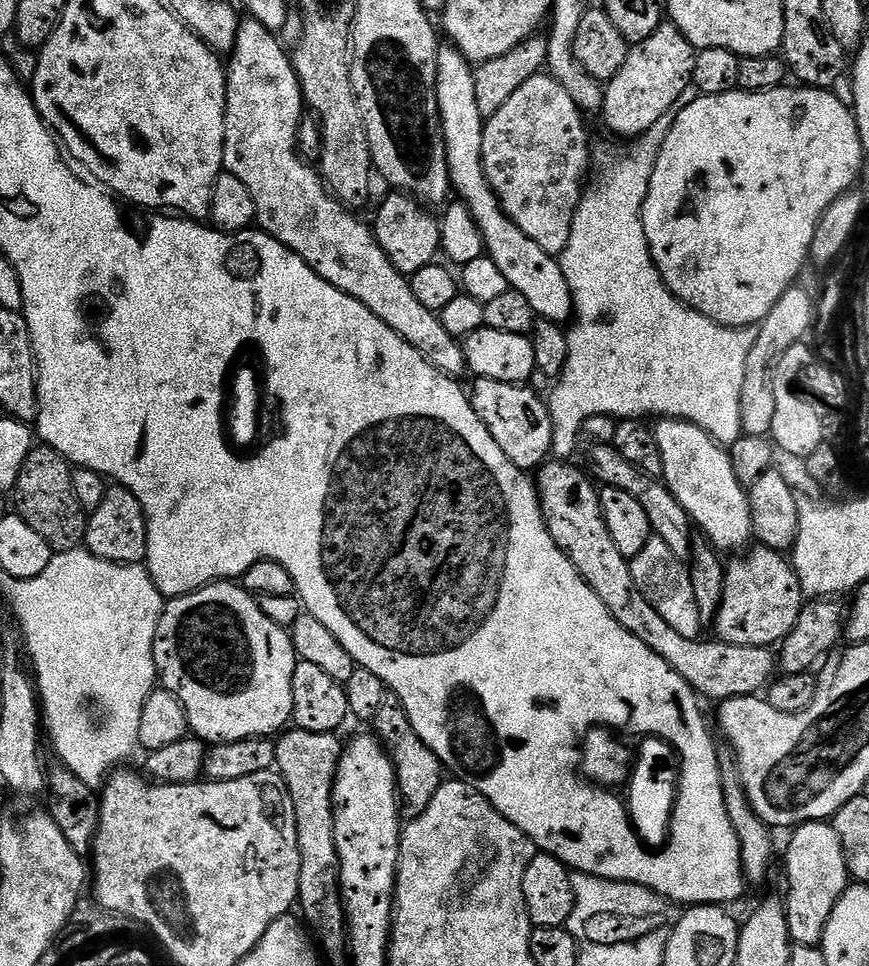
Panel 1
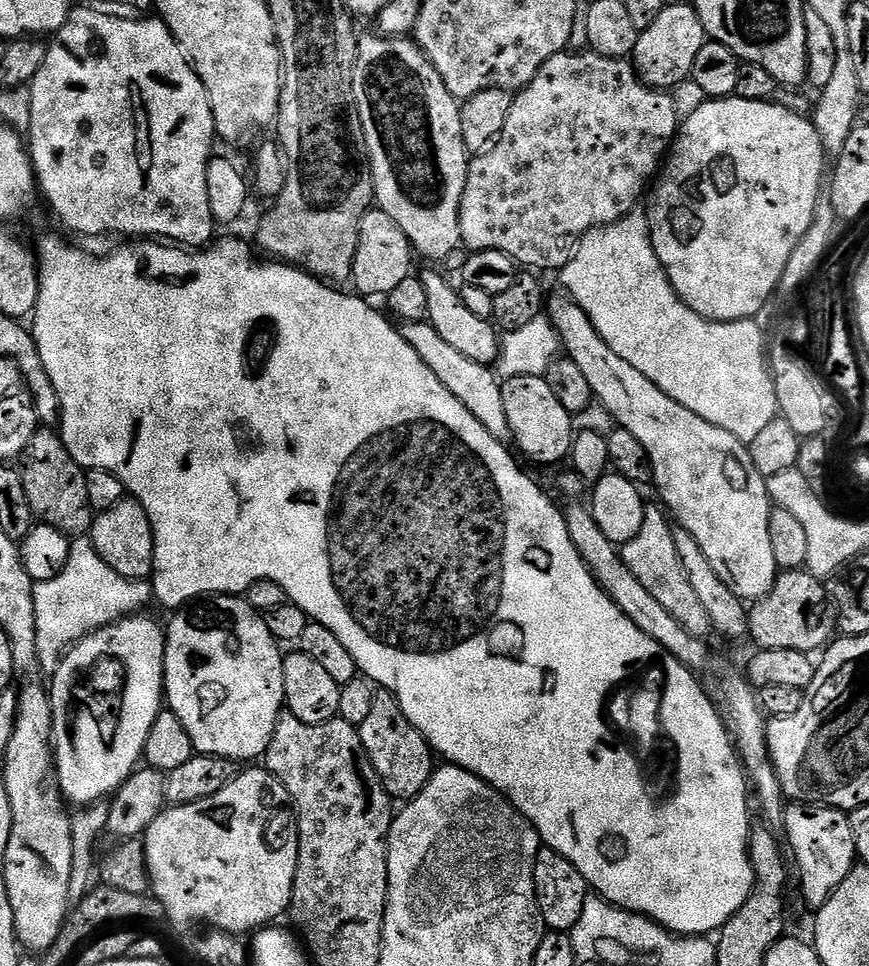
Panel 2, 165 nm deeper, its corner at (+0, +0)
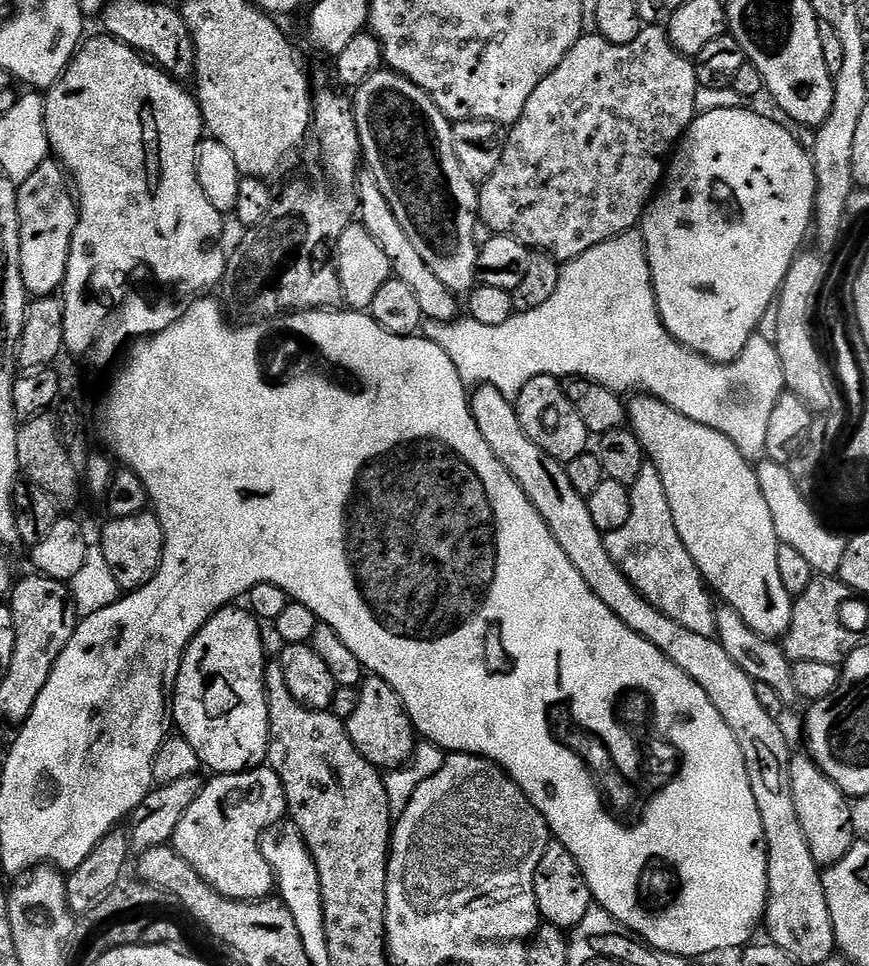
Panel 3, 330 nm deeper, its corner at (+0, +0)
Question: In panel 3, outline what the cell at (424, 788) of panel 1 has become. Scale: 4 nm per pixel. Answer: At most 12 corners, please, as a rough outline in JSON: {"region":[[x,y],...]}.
{"region":[[382,678],[360,681],[346,722],[377,770],[403,768],[418,733]]}

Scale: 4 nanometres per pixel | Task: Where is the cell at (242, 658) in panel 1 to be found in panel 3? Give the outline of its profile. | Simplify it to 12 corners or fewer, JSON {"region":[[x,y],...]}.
{"region":[[215,612],[170,716],[212,774],[268,758],[261,621]]}

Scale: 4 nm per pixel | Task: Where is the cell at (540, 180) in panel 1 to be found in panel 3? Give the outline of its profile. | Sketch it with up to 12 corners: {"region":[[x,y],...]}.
{"region":[[660,26],[581,35],[478,216],[557,262],[644,219],[696,119]]}

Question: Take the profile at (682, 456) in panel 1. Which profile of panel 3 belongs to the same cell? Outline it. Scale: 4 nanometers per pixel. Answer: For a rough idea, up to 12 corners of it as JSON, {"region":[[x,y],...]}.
{"region":[[647,394],[626,404],[709,589],[754,634],[792,617],[741,445]]}

